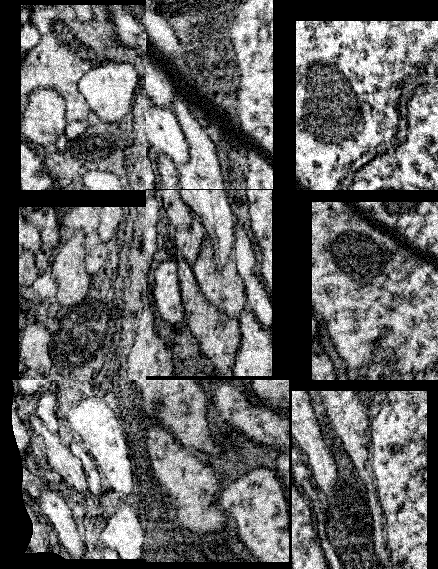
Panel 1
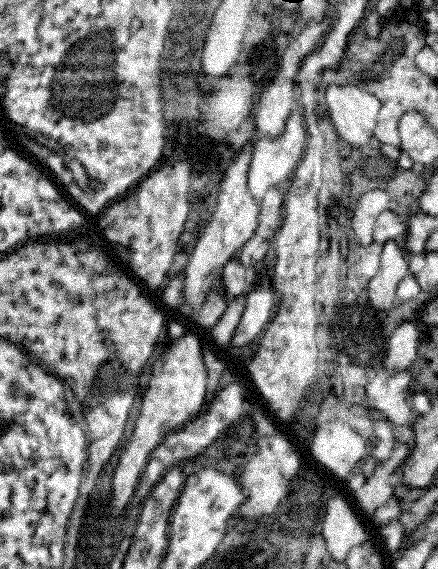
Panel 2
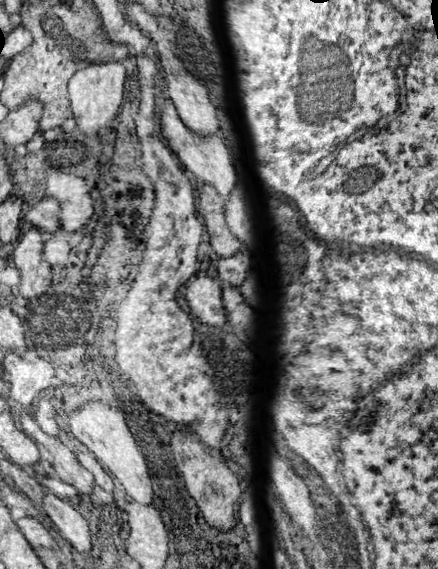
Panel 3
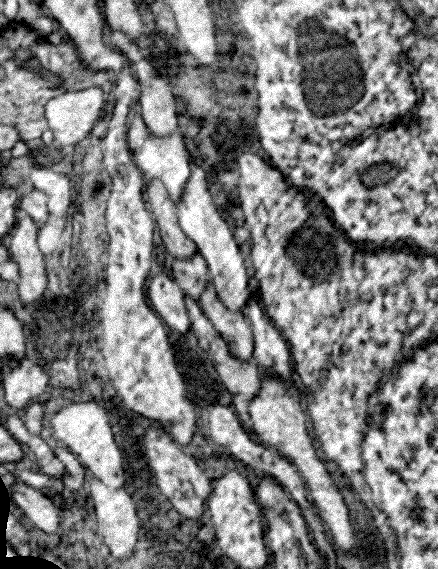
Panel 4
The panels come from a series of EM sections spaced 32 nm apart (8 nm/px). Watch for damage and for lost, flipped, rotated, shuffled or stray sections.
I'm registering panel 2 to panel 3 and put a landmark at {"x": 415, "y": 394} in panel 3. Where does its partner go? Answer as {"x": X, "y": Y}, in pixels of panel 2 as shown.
{"x": 31, "y": 386}

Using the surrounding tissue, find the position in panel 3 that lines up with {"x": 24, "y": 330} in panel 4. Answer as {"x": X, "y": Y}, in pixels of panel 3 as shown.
{"x": 22, "y": 322}

